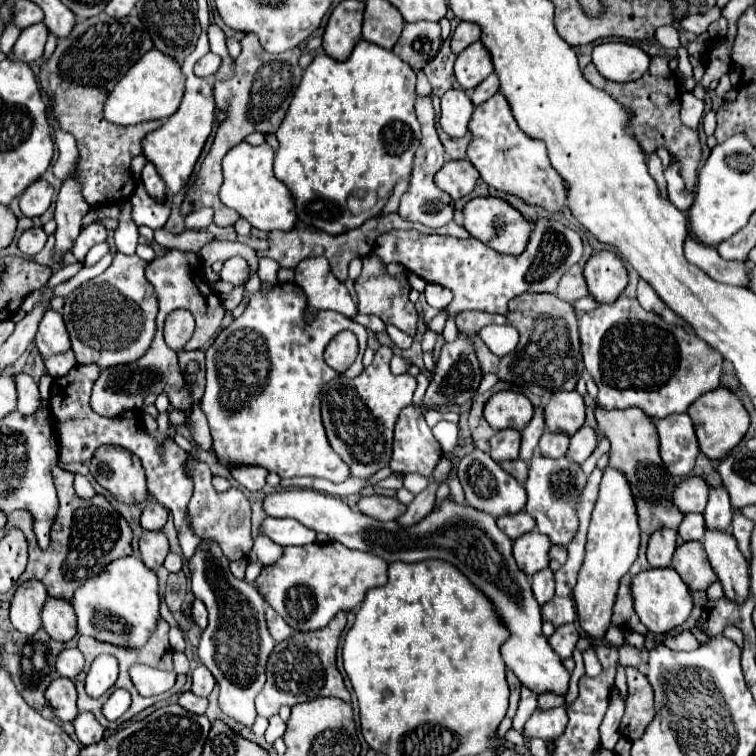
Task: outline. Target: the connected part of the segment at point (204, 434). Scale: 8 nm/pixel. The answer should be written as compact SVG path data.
M194 406L186 421L188 430L190 430L194 442L202 448L202 450L210 450L210 432L208 432L208 424L206 418L202 414L202 410L198 406Z

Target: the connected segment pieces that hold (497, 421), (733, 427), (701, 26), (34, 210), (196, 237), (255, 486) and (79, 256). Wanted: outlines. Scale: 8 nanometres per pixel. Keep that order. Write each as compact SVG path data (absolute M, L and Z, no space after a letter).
M506 390L492 394L484 408L484 418L494 430L522 430L532 420L532 414L534 406L524 394Z
M724 386L714 388L714 392L702 394L690 408L692 408L692 420L694 420L696 436L700 442L700 450L702 450L702 454L706 454L712 460L718 460L724 454L728 454L744 438L744 434L750 426L750 416L746 412L746 408L742 406L740 398Z
M712 6L706 14L696 14L696 16L686 16L682 20L682 28L688 30L688 32L694 32L694 34L702 34L708 30L708 26L720 18L720 8L718 6Z
M36 180L20 196L22 214L28 216L28 218L42 216L48 210L50 202L52 202L52 194L54 194L54 188L46 180Z
M160 228L160 230L154 230L154 240L160 246L168 246L184 252L200 252L202 246L214 240L214 234L208 230L186 230L182 234L170 234L168 230Z
M240 466L240 468L232 468L232 478L248 488L250 492L256 492L260 490L264 484L266 484L266 474L268 470L260 468L260 466Z
M96 220L96 222L92 222L92 224L88 224L86 228L80 230L80 234L78 234L74 246L70 248L70 252L74 254L76 260L84 260L84 258L86 258L86 252L88 252L94 244L106 240L106 234L108 234L108 232L106 232L104 224L102 224L100 220Z

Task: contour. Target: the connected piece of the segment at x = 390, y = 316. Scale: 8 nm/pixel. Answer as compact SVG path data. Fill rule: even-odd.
M375 253L362 259L363 269L359 278L354 282L356 296L358 297L358 312L362 314L374 314L386 324L398 326L402 332L414 336L416 334L416 322L418 314L414 310L414 304L408 300L410 284L404 274L391 276L386 270L386 266L380 261Z

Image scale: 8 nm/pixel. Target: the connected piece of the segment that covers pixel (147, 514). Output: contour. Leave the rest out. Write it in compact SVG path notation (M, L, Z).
M152 502L144 506L142 516L140 516L140 526L144 530L162 530L166 520L168 520L168 510L162 504Z

